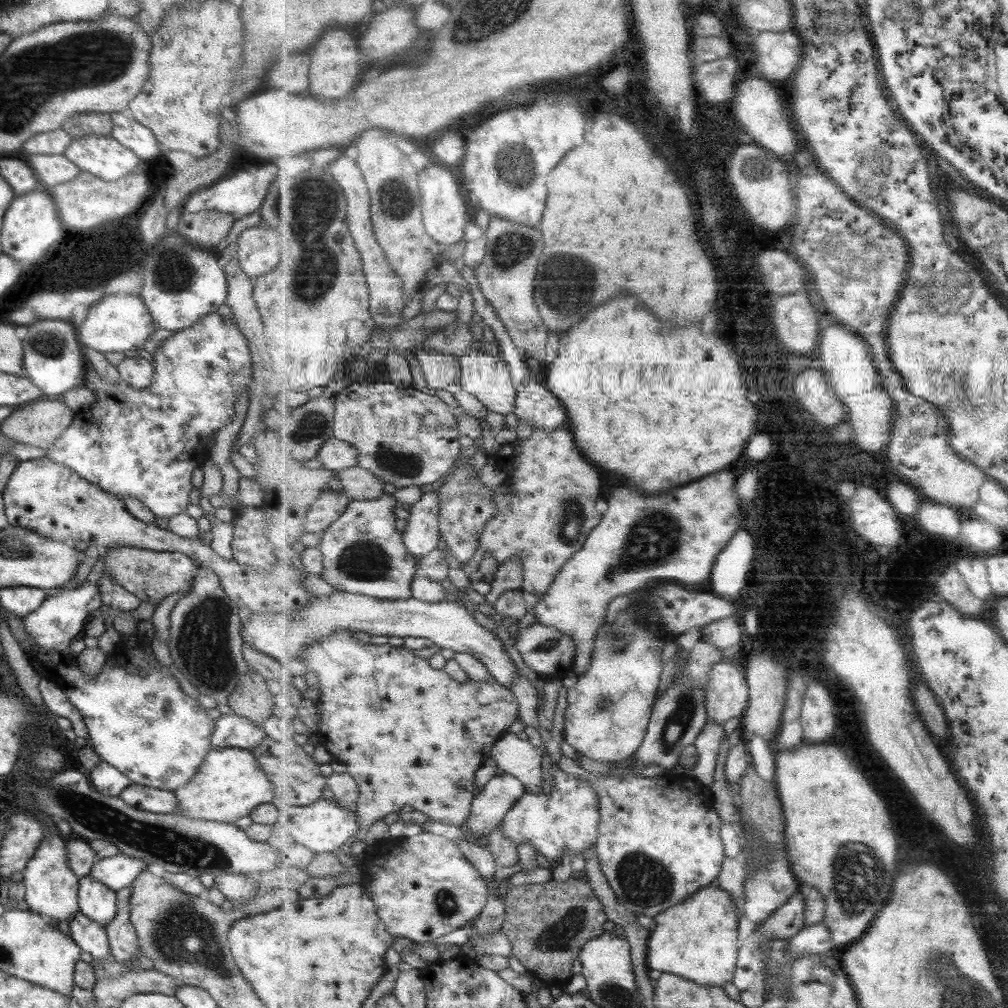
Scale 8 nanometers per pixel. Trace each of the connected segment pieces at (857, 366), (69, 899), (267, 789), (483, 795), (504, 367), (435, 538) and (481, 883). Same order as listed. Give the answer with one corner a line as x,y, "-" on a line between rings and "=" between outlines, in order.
842,325
829,326
821,331
820,337
821,360
823,360
823,370
827,370
827,379
830,386
840,397
860,395
872,391
881,386
881,375
875,366
871,347
867,345
862,335
854,330
845,330
=
54,830
46,834
44,840
36,847
35,854
25,864
21,884
25,886
23,901
29,911
38,914
48,922
69,922
78,911
78,878
67,865
65,842
=
229,746
210,748
195,774
183,786
173,789
172,796
176,798
176,815
231,825
237,818
247,816
256,806
272,803
274,799
271,783
249,749
=
504,772
494,776
479,790
472,805
470,822
463,826
465,838
482,843
504,822
507,812
525,794
525,785
516,776
=
471,350
461,357
461,367
462,389
477,397
489,411
504,416
515,413
518,390
512,382
510,366
500,354
491,350
488,352
=
439,491
425,493
409,510
404,537
407,548
418,558
439,548
440,501
=
422,832
418,835
401,839
398,849
391,850
391,844
383,844
379,848
367,849
365,867
362,867
364,879
369,882
371,900
378,908
378,917
385,923
388,931
395,937
405,937
417,942
434,942
439,936
445,936
469,921
475,921
487,904
486,879
479,870
463,855
453,840
443,836

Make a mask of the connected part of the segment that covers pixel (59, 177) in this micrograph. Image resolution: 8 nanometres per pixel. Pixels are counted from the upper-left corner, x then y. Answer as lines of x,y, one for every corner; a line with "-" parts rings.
25,154
25,162
33,171
37,181
45,182
47,186
55,186
71,180
81,171
61,154

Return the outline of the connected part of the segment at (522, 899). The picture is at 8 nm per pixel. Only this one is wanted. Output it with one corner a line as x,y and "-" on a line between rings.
586,869
581,871
579,879
570,877
564,883
559,883
551,878
545,883
510,886
503,903
505,905
505,920
501,931
510,938
514,956
523,967
550,986
563,988
573,976
573,972
571,972
573,962
580,958
583,947
592,938
606,932
603,924
608,921
607,913
599,901
599,896
595,895
595,891
591,887

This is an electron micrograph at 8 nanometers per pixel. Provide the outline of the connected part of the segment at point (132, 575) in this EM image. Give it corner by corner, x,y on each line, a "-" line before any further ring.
119,544
100,551
99,561
104,566
103,575
136,596
140,602
155,600
159,603
169,594
190,591
195,568
190,558
182,552
149,551

